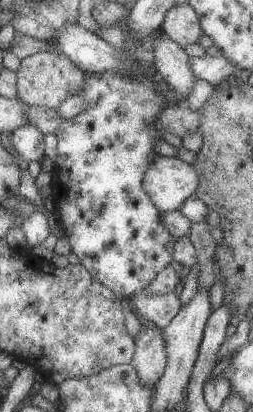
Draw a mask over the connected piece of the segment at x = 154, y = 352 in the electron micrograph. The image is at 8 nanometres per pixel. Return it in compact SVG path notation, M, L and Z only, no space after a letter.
M141 321L140 333L133 340L134 353L130 365L144 387L153 387L166 363L160 329Z

